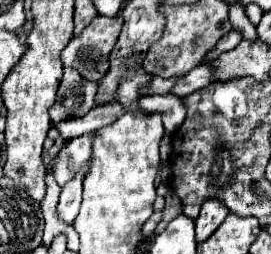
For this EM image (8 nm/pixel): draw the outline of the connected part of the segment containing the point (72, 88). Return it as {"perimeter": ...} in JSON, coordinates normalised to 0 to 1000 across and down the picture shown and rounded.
{"perimeter":[[[236,264],[236,303],[207,366],[207,406],[185,421],[185,476],[221,484],[236,469],[310,461],[347,421],[354,350],[354,327],[317,319],[288,280]]]}

